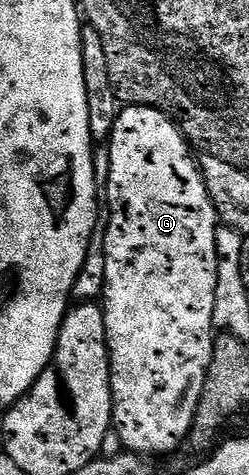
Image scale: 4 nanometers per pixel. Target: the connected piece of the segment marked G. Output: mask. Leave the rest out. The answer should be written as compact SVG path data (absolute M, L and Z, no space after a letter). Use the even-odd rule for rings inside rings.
M128 105L120 108L117 115L117 123L113 123L113 131L109 138L109 181L108 187L105 192L105 205L110 209L110 217L108 219L108 229L105 231L105 279L103 294L101 296L101 304L103 306L103 314L105 315L105 327L107 328L107 350L111 356L111 420L113 422L114 436L119 436L119 441L124 450L128 453L138 453L140 455L152 455L151 453L175 453L182 447L183 441L185 442L190 438L191 429L195 426L195 412L197 411L197 403L201 399L201 391L205 387L205 375L207 368L211 362L211 356L215 350L215 339L217 336L216 327L214 325L214 293L217 291L217 275L218 275L218 257L217 257L217 243L215 242L215 231L217 228L217 218L215 216L215 208L213 207L213 199L207 190L207 184L203 178L203 171L200 162L195 161L196 154L193 152L193 146L190 141L184 137L183 132L179 129L178 125L162 113L160 109L153 107L145 107L144 105Z

